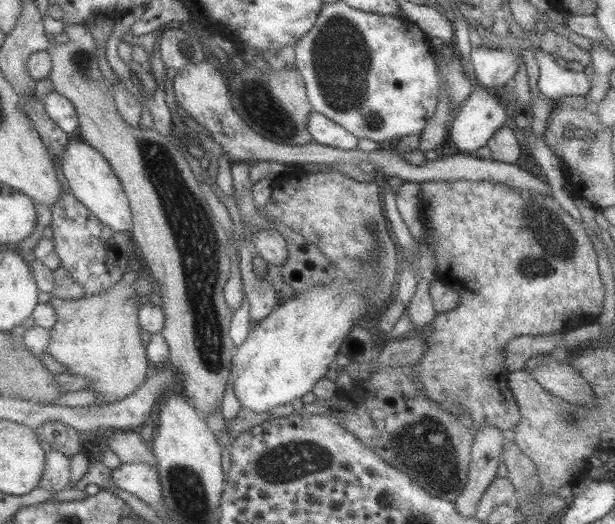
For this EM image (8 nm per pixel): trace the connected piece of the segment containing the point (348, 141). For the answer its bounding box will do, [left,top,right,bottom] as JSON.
[307,111,357,150]

